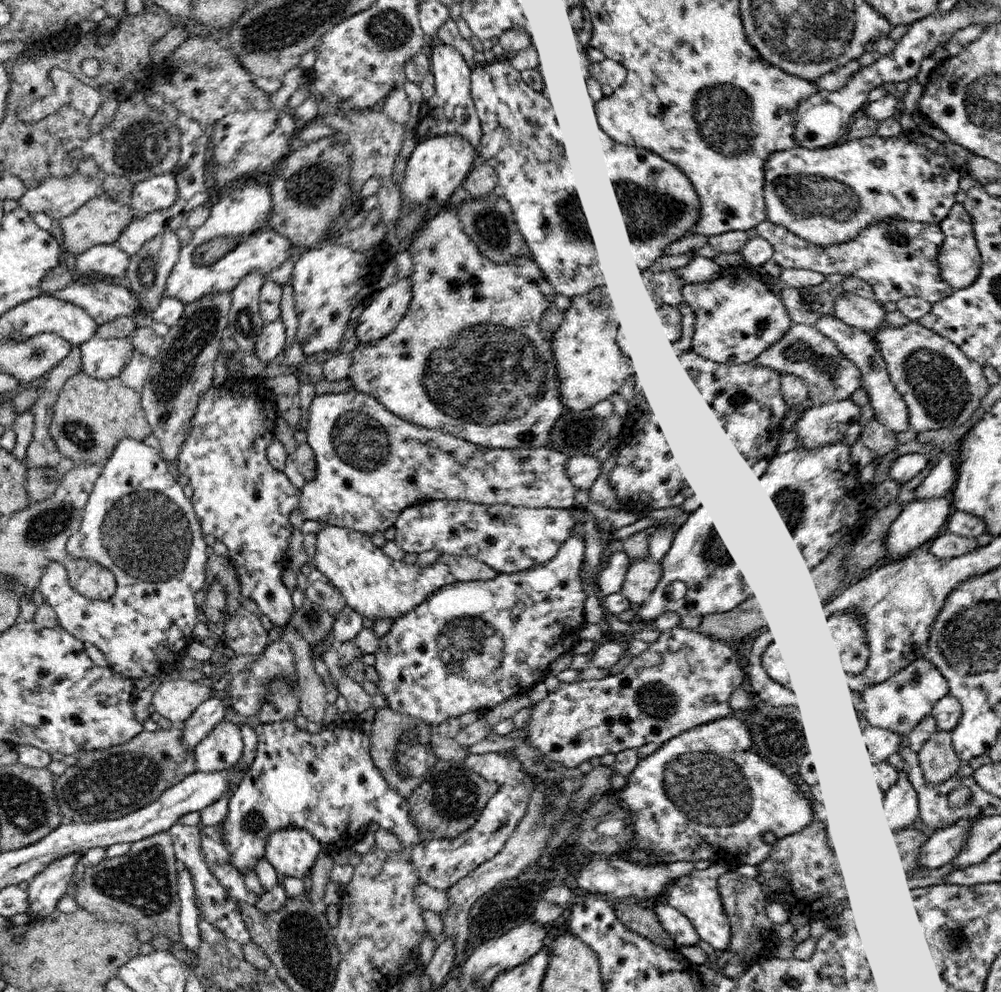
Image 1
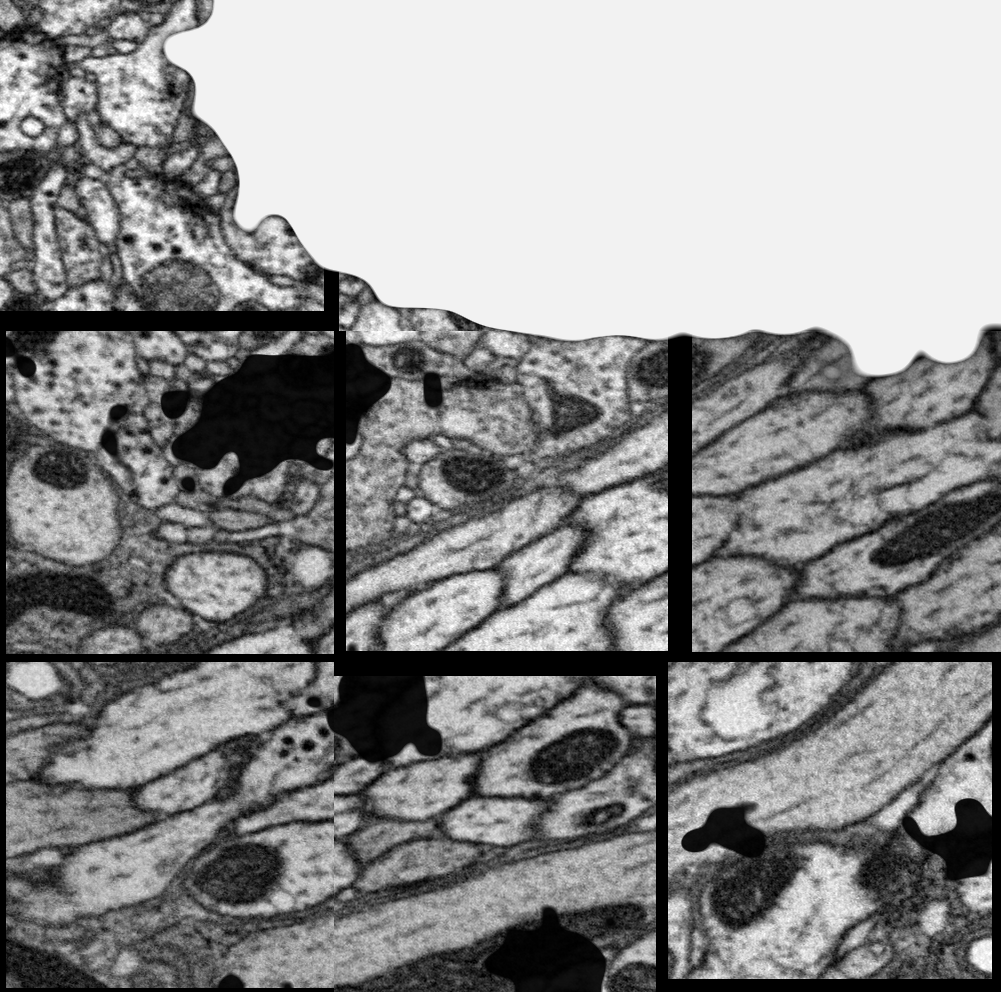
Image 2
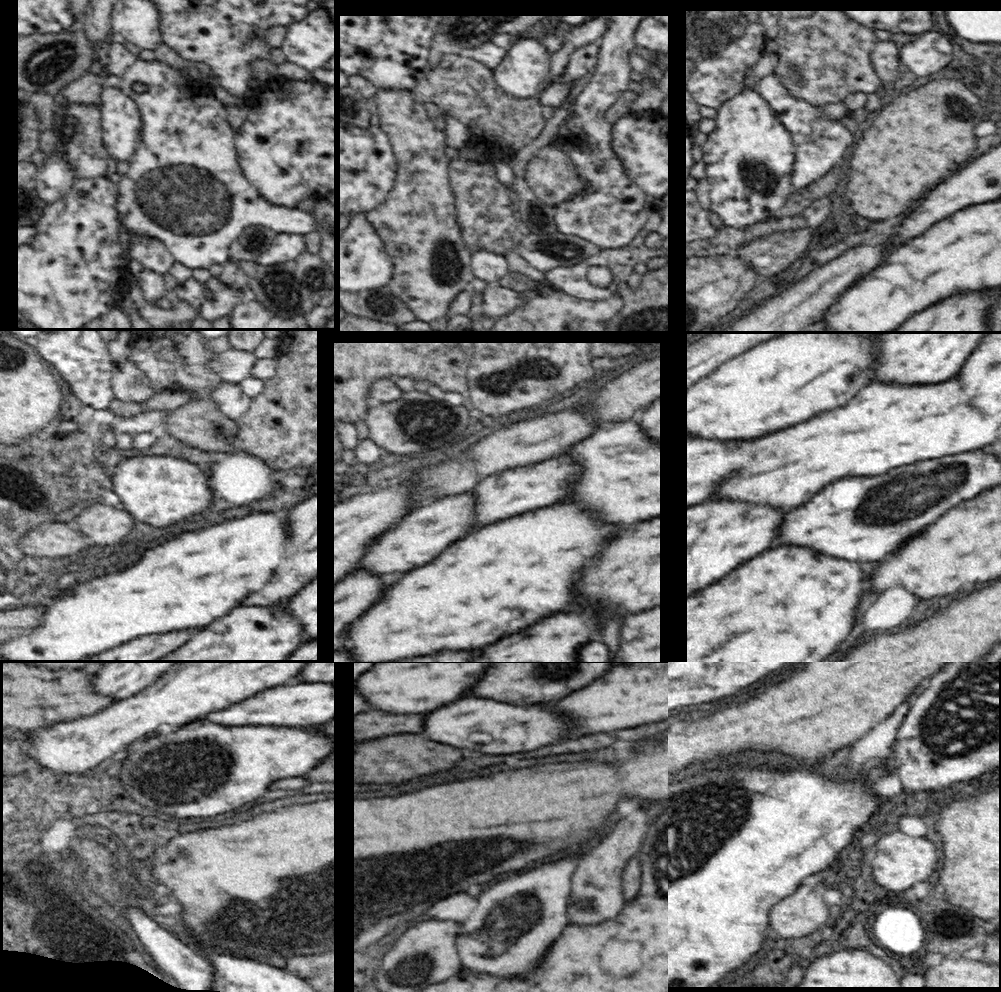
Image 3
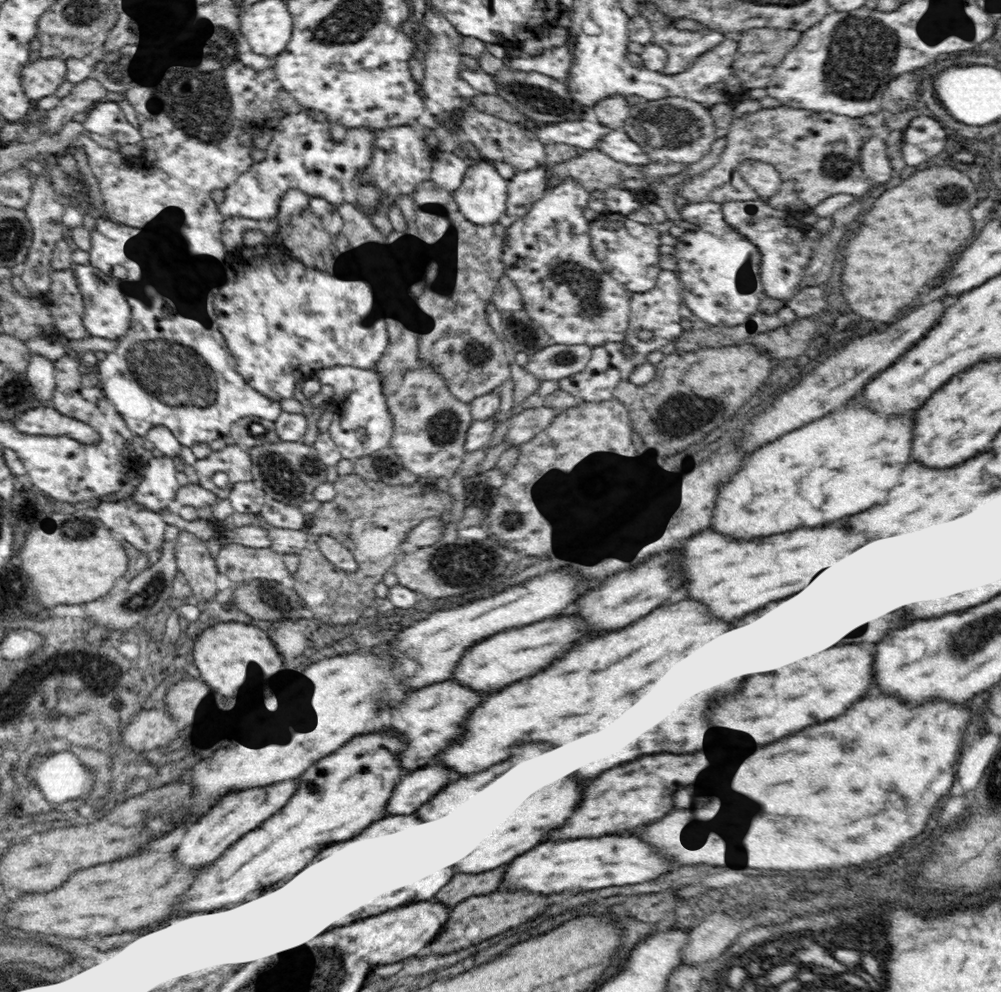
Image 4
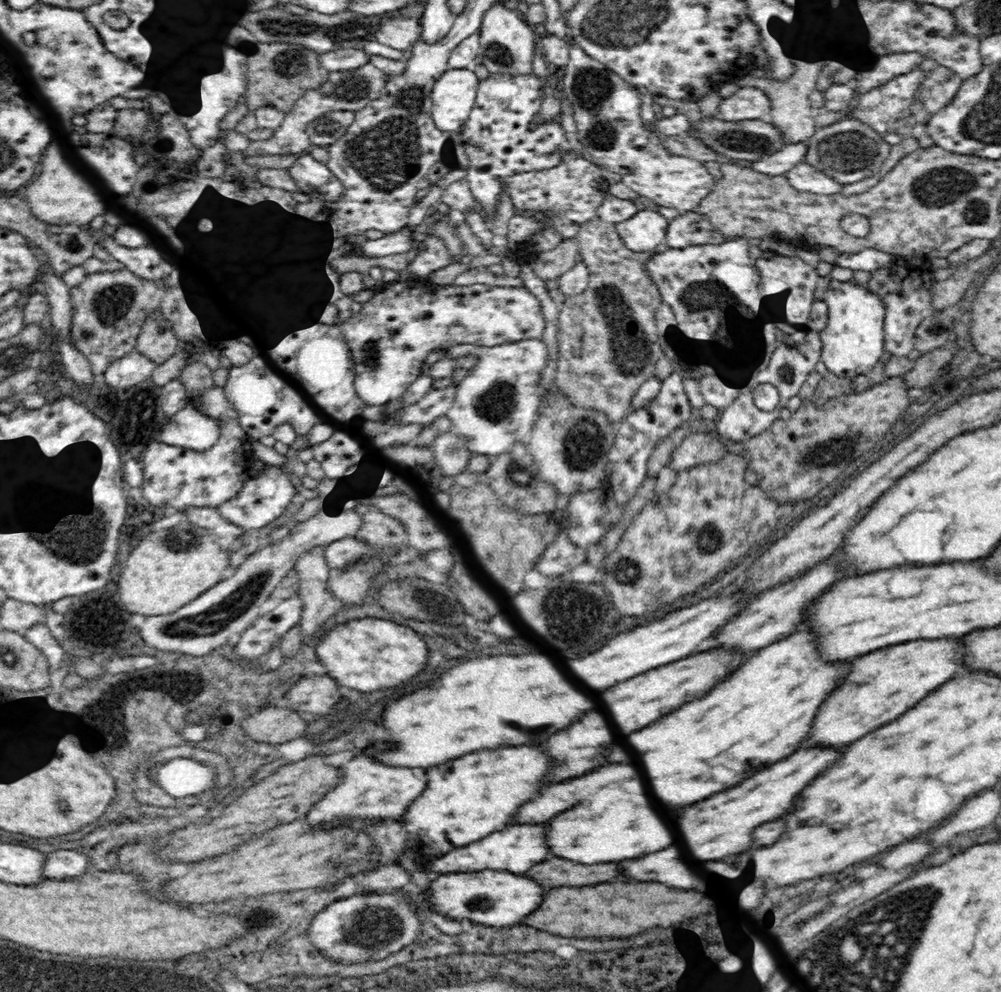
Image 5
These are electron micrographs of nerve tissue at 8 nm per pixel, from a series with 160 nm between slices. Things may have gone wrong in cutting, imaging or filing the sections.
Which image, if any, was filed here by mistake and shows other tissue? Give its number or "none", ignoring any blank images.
1

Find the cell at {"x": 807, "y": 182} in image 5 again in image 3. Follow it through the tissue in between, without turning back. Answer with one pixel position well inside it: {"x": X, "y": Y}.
{"x": 650, "y": 34}

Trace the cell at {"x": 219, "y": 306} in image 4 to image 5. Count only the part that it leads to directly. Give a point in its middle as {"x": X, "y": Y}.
{"x": 406, "y": 321}

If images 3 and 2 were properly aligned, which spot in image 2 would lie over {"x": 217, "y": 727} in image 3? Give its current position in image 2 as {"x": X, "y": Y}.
{"x": 295, "y": 824}

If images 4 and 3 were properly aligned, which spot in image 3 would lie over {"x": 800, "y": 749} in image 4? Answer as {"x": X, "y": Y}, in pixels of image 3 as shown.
{"x": 739, "y": 591}

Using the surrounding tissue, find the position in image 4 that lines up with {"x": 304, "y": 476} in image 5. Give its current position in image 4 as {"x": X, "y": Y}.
{"x": 190, "y": 489}

